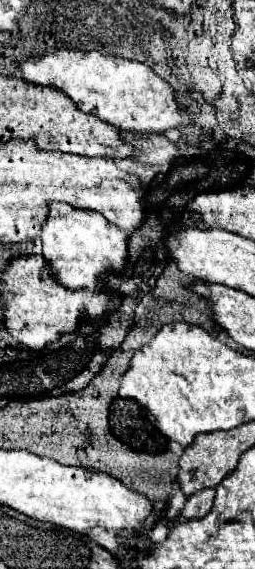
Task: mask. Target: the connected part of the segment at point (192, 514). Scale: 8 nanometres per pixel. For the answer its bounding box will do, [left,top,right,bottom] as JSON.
[180,488,214,518]

